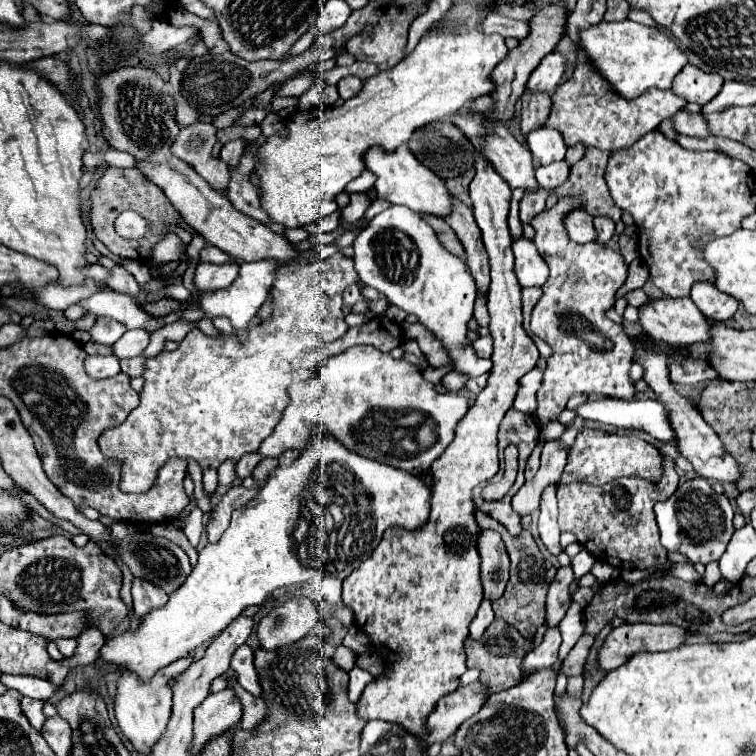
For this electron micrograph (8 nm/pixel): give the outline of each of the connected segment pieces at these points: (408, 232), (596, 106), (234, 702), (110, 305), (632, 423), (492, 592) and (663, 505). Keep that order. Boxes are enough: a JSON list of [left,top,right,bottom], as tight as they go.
[[354,205,492,377],[546,55,686,151],[192,687,242,755],[78,289,158,329],[578,399,674,441],[478,529,508,601],[654,477,735,565]]

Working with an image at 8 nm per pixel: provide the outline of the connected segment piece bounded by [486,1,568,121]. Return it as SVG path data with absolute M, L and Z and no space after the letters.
M552 1L540 13L536 13L530 19L530 33L528 33L528 37L522 39L520 45L516 49L512 49L508 53L508 57L492 73L492 77L496 81L496 91L494 91L496 105L494 105L494 111L492 113L486 113L488 117L498 119L498 121L504 121L504 119L510 119L512 117L514 103L516 103L516 99L522 97L524 85L526 85L530 73L540 65L540 61L548 53L552 53L556 49L556 45L560 43L560 39L566 35L566 17L568 17L566 3L564 1Z

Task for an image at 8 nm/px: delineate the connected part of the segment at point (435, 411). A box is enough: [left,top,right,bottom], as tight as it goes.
[258,345,468,477]

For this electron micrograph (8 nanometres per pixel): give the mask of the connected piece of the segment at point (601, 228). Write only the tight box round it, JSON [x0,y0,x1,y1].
[594,217,614,245]

